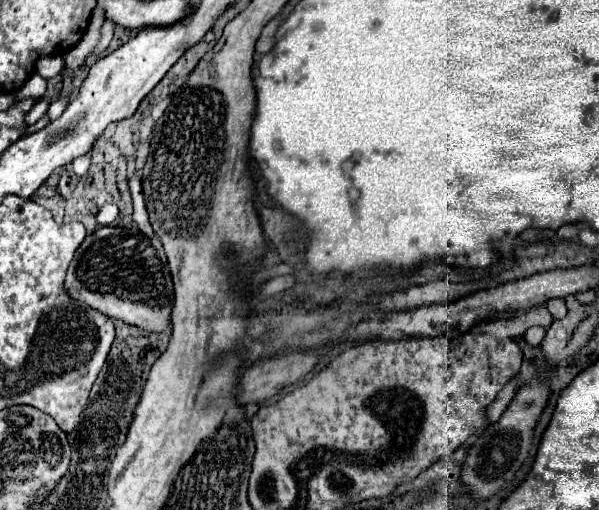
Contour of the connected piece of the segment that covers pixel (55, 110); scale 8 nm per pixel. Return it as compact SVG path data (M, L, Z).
M58 97L58 101L50 103L50 107L48 107L48 113L46 113L48 121L50 121L50 123L52 123L52 121L56 121L56 117L60 117L60 115L62 115L62 111L66 109L66 105L68 105L68 101L66 101L64 97Z

